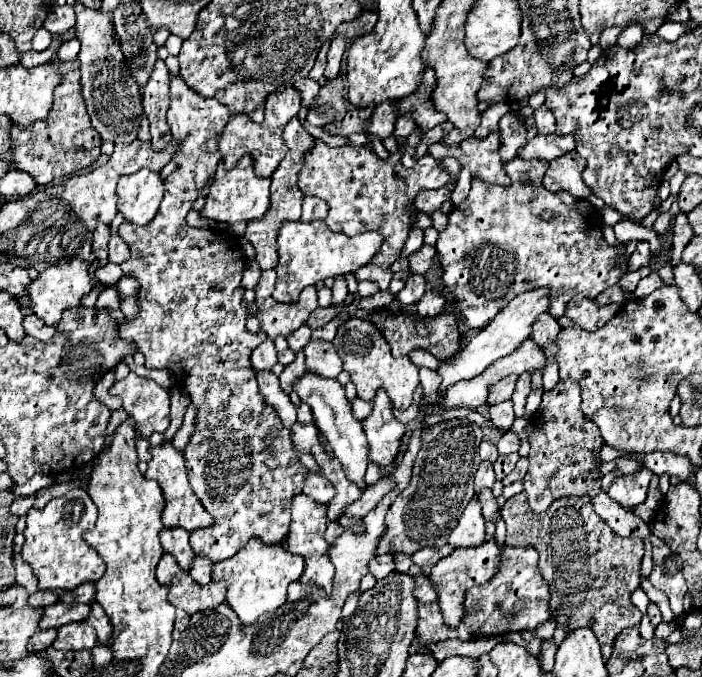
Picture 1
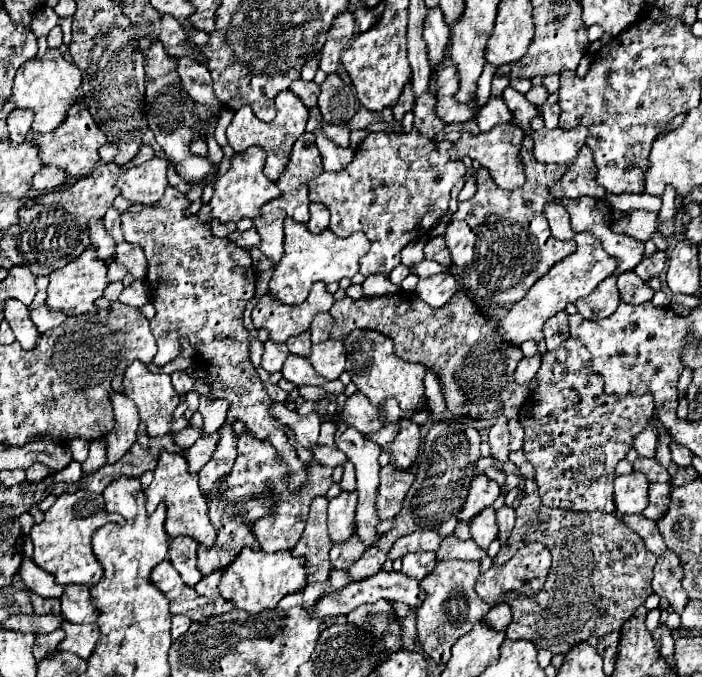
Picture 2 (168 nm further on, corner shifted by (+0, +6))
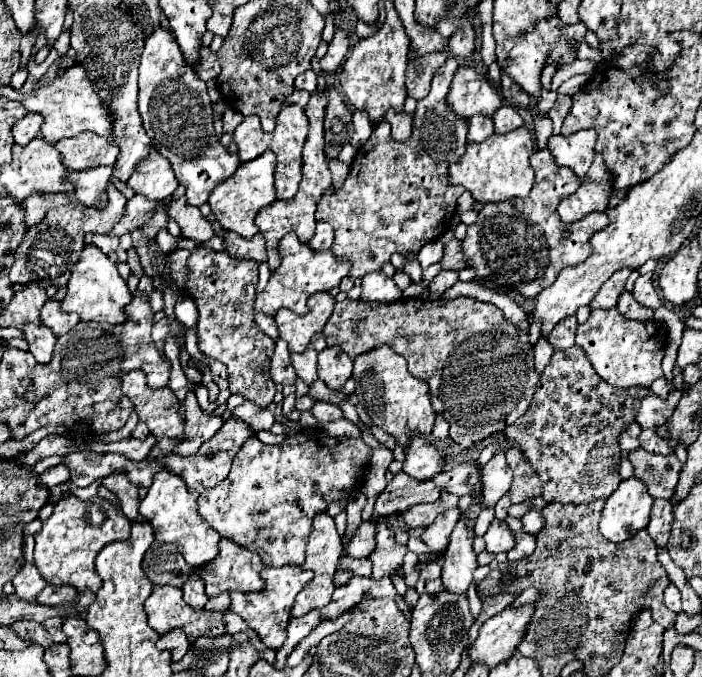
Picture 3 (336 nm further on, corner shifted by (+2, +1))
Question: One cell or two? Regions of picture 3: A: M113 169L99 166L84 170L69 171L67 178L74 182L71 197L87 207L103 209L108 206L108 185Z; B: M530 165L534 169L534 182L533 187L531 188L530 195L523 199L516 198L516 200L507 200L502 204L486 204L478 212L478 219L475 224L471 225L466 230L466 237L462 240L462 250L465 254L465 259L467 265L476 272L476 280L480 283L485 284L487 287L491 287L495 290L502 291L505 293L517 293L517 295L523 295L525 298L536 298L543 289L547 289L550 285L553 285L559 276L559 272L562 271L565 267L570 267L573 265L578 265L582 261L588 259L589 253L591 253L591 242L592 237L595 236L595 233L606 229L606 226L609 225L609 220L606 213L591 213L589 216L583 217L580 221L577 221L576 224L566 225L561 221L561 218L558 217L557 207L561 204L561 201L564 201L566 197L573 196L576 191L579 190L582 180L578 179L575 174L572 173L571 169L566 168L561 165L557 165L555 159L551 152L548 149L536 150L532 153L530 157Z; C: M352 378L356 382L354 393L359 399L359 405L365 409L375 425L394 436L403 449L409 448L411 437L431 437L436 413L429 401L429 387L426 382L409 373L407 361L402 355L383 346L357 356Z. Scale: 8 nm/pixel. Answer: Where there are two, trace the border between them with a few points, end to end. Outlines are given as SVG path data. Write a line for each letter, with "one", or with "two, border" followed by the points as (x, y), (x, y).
A: one
B: one
C: one

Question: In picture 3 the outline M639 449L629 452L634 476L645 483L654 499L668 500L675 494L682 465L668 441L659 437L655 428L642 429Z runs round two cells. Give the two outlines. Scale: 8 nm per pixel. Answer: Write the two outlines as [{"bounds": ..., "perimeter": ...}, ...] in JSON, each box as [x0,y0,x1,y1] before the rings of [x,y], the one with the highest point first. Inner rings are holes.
[{"bounds":[639,428,674,455],"perimeter":[[[655,428],[642,429],[639,434],[640,448],[646,449],[650,453],[670,455],[674,449],[669,446],[668,441],[659,437]]]},{"bounds":[629,448,682,500],"perimeter":[[[639,448],[629,452],[634,476],[645,483],[654,499],[668,500],[675,494],[682,465],[674,453],[661,455]]]}]

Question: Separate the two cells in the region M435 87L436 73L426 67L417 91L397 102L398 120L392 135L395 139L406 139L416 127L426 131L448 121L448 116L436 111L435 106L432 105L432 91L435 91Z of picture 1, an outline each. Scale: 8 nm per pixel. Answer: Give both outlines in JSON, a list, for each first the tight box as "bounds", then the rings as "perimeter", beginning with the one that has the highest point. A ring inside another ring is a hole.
[{"bounds":[397,67,448,131],"perimeter":[[[426,67],[422,74],[421,84],[417,91],[408,98],[402,98],[397,102],[398,117],[403,115],[414,115],[416,127],[424,131],[435,128],[435,126],[448,121],[448,116],[436,111],[432,105],[432,91],[436,87],[436,73],[433,69]]]},{"bounds":[393,115,416,139],"perimeter":[[[403,115],[398,117],[396,120],[395,128],[393,131],[393,135],[395,139],[398,138],[407,138],[409,134],[416,128],[416,122],[414,119],[414,115]]]}]

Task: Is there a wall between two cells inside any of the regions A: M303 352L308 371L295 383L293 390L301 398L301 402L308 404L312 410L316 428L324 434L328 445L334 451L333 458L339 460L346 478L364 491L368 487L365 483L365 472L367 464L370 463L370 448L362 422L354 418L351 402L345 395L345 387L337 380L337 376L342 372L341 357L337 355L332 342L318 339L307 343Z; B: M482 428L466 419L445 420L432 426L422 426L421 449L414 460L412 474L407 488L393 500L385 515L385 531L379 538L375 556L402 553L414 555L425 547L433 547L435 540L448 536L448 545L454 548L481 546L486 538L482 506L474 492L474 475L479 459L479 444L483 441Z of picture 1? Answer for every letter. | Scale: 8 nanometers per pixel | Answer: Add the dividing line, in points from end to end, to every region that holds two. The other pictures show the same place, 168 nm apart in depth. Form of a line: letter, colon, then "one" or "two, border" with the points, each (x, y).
A: two, border (308, 371), (322, 375), (336, 379)
B: two, border (474, 495), (459, 515), (458, 521), (449, 532), (449, 535)

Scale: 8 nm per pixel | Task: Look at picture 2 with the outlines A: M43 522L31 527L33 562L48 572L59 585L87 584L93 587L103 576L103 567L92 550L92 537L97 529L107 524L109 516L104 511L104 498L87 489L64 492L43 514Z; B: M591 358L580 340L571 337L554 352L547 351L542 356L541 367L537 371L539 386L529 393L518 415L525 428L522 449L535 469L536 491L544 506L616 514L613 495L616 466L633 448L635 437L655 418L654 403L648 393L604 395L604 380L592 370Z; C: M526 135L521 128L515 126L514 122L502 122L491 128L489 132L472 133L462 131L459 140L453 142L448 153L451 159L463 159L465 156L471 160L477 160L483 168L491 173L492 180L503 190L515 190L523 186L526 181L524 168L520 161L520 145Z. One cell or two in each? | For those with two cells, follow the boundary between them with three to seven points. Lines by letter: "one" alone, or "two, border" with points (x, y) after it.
A: one
B: one
C: one

